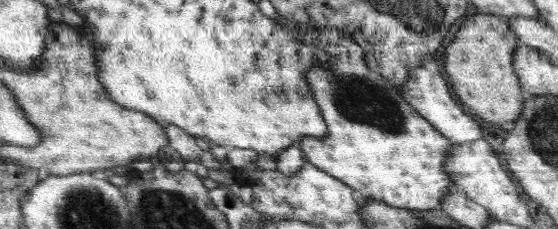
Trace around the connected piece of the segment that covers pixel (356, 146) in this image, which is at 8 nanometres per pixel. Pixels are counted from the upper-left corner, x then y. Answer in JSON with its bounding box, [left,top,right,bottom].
[298,28,454,211]

